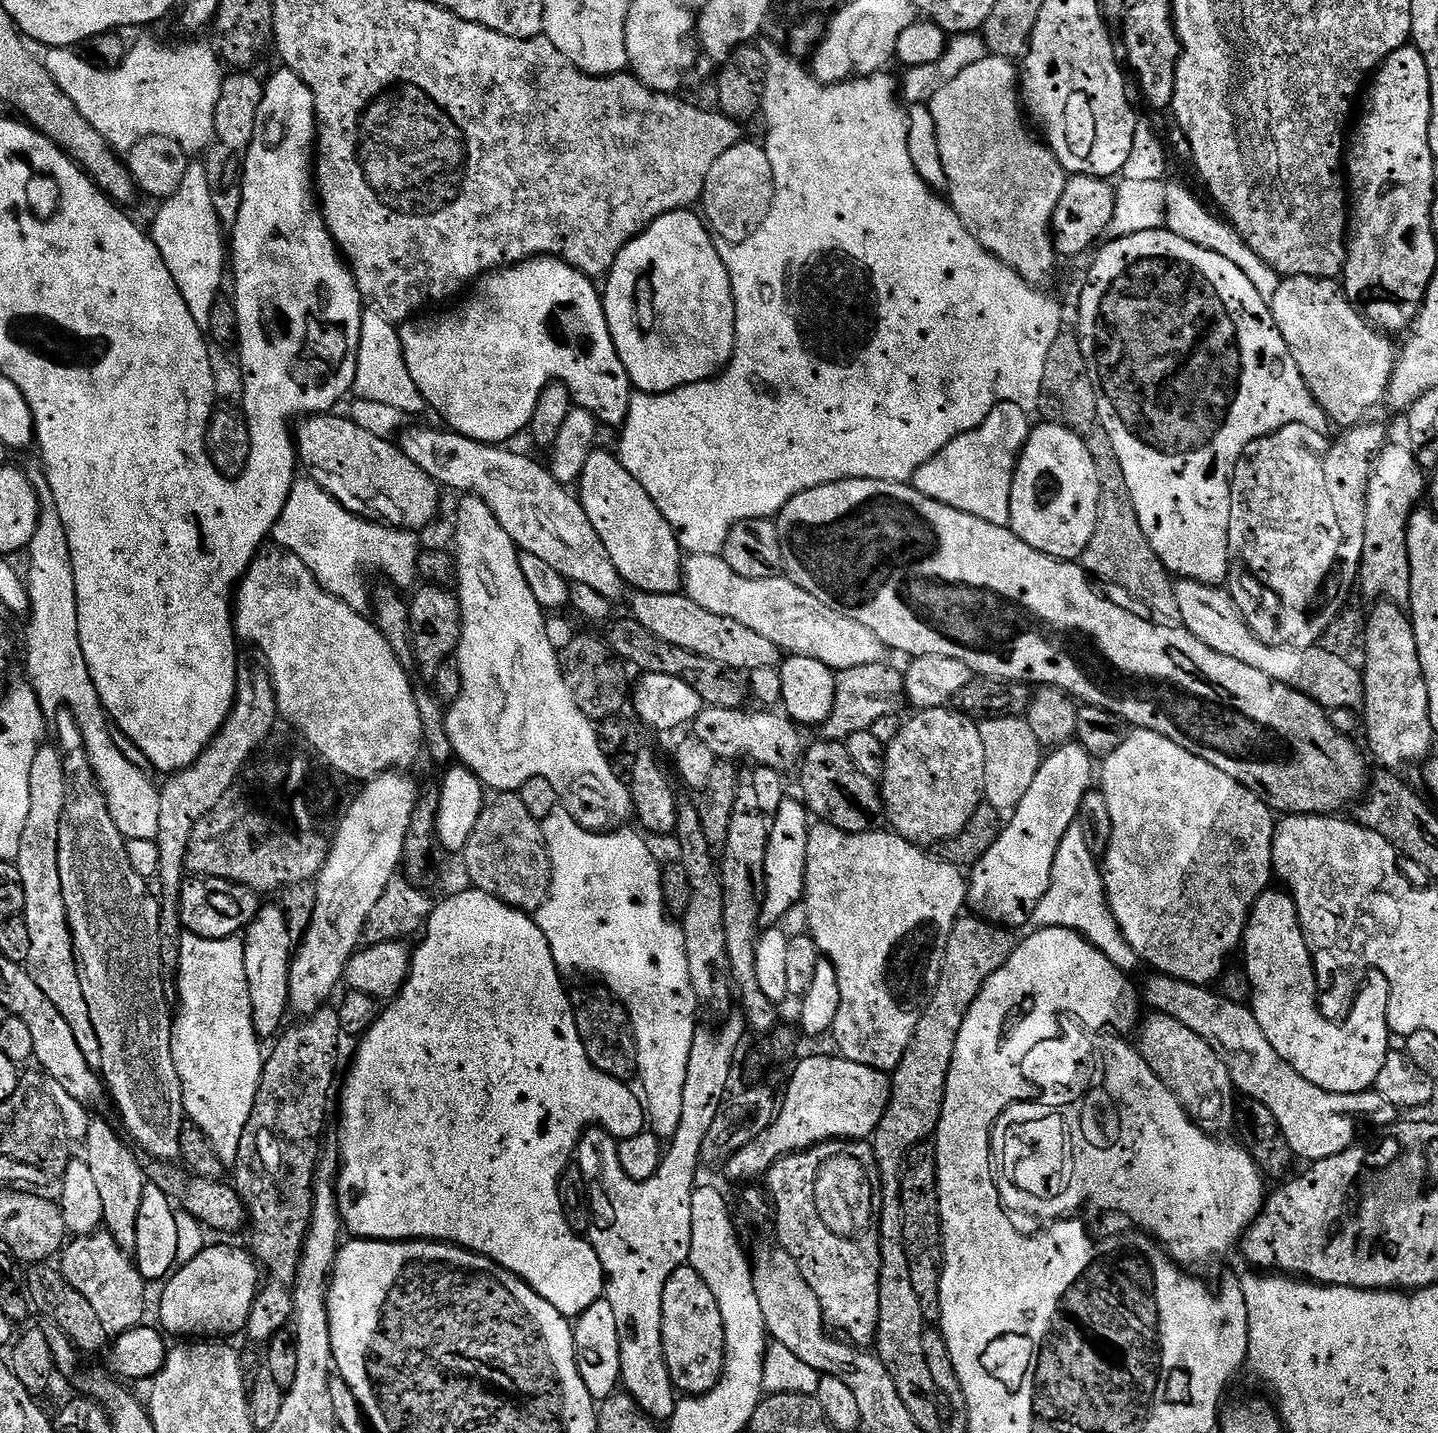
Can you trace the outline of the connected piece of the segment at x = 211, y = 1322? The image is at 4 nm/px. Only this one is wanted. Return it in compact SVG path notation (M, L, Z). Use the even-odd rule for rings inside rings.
M228 1244L205 1246L190 1262L179 1265L167 1277L163 1285L164 1293L160 1296L160 1323L169 1337L176 1338L228 1338L235 1332L243 1333L248 1326L250 1310L256 1300L257 1291L262 1283L262 1272L251 1251L231 1248Z

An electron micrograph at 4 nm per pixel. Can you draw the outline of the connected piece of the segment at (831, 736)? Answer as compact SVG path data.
M885 662L854 666L836 672L836 701L830 718L826 718L822 726L823 739L847 742L850 734L867 732L874 726L874 722L878 722L878 718L886 718L897 711L900 700L902 704L905 699L904 678L899 671L895 672L890 664Z

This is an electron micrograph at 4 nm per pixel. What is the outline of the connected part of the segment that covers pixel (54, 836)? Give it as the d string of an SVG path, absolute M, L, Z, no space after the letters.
M45 743L44 747L34 754L34 766L30 766L30 815L26 818L26 830L22 830L22 846L18 846L15 866L20 875L22 890L26 894L26 902L22 918L26 922L26 930L30 930L30 958L26 965L30 978L58 1006L58 1014L66 1018L66 1026L74 1030L74 1039L82 1054L86 1054L86 1062L93 1066L100 1063L100 1047L98 1034L94 1034L94 1022L90 1022L90 1010L86 1010L86 998L82 998L82 984L78 982L76 955L72 949L72 931L66 918L66 904L62 902L62 878L58 878L58 822L62 822L62 805L66 798L66 774L64 773L64 757L57 745Z

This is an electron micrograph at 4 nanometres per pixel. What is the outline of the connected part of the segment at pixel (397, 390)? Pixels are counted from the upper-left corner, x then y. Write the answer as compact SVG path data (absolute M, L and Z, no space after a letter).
M365 311L356 359L355 395L360 395L362 399L369 400L372 404L385 404L388 408L397 408L400 412L425 411L426 405L410 378L410 370L406 370L403 354L400 333L394 325L386 322L382 314Z

